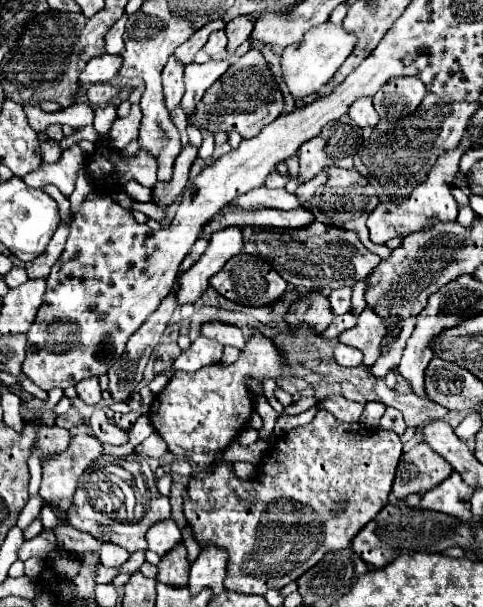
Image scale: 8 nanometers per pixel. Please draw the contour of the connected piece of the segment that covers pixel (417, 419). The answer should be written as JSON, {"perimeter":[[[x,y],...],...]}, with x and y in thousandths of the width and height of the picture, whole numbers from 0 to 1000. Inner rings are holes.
{"perimeter":[[[781,624],[776,628],[776,647],[789,654],[789,661],[797,667],[810,667],[826,677],[834,677],[834,687],[839,687],[839,697],[847,703],[872,703],[872,700],[884,700],[901,690],[917,690],[930,677],[921,677],[909,664],[901,667],[892,657],[872,657],[867,651],[826,651],[818,647],[814,641],[801,638],[797,624]]]}

